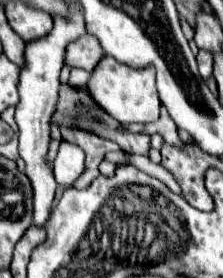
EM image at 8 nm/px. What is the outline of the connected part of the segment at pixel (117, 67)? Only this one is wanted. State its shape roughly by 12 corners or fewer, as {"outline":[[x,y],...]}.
{"outline":[[104,56],[88,92],[122,124],[158,120],[154,66]]}

